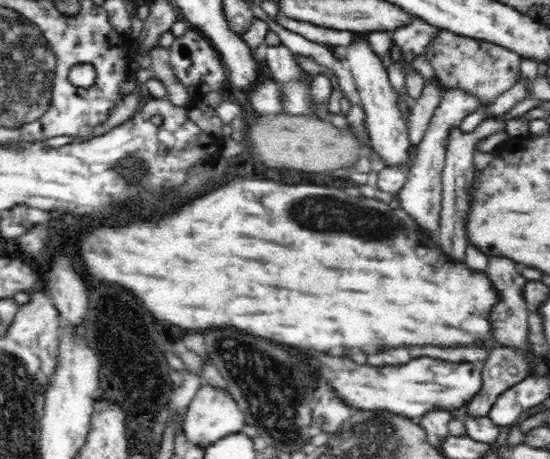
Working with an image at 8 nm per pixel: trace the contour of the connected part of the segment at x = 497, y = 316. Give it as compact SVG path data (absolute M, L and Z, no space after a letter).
M490 259L486 265L485 273L501 299L491 311L493 334L501 347L529 347L529 309L524 298L524 289L528 280L523 277L521 270L522 266L510 259Z

